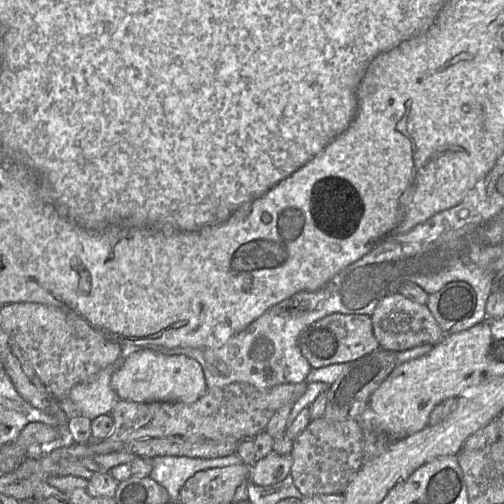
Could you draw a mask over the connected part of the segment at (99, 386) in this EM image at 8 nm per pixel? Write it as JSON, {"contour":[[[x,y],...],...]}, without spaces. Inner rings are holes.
{"contour":[[[117,360],[107,366],[89,382],[77,384],[72,388],[69,397],[78,406],[82,415],[93,420],[99,415],[111,413],[120,400],[111,386],[111,377],[123,360]]]}

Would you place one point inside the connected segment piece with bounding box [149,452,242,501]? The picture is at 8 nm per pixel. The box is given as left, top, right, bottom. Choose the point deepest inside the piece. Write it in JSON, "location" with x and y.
{"location":[172,472]}

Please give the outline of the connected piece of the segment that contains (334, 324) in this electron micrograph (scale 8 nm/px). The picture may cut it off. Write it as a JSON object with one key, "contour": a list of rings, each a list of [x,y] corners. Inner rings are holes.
{"contour":[[[330,314],[318,320],[302,332],[298,344],[302,355],[314,369],[352,362],[380,348],[371,317],[350,314]]]}

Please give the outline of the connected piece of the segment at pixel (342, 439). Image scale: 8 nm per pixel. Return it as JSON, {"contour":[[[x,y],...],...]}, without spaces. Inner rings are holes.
{"contour":[[[320,417],[307,425],[293,441],[291,475],[305,497],[343,494],[363,464],[363,432],[355,419],[338,422]]]}

